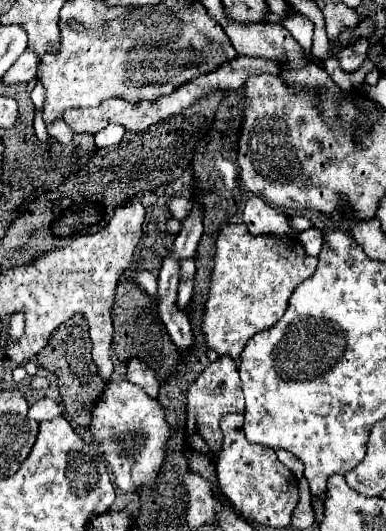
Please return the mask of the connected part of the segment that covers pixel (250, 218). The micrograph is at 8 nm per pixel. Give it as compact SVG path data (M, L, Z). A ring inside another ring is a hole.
M250 197L244 207L244 223L252 235L274 233L274 235L294 235L294 229L288 225L288 217L266 203L262 197Z

